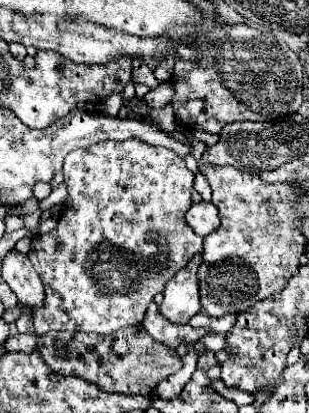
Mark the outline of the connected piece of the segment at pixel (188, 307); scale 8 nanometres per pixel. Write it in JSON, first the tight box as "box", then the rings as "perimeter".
{"box":[159,254,201,324],"perimeter":[[[195,254],[185,268],[181,268],[165,286],[159,312],[177,324],[187,324],[189,318],[201,312],[197,268],[201,266],[201,254]]]}

